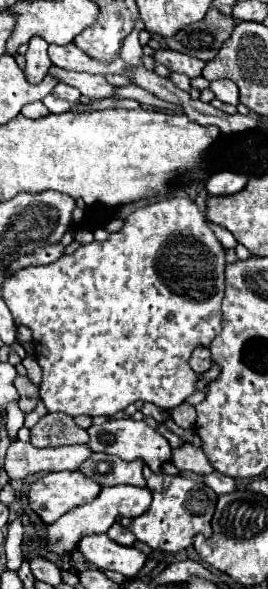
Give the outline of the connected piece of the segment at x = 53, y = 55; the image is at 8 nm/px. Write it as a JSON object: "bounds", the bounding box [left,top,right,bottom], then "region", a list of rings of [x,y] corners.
{"bounds":[48,44,126,74],"region":[[[50,44],[48,56],[54,66],[60,66],[64,70],[76,70],[76,72],[90,72],[90,74],[120,74],[126,64],[116,58],[112,64],[102,64],[92,58],[88,58],[82,50],[78,50],[74,44],[66,46],[54,46]]]}

